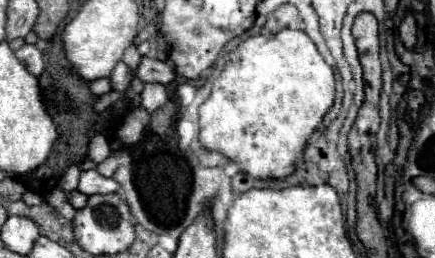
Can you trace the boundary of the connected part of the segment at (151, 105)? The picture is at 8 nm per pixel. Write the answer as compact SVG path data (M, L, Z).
M147 83L143 93L141 93L141 105L145 107L147 113L157 111L159 107L163 107L167 103L167 91L163 85L157 83Z

